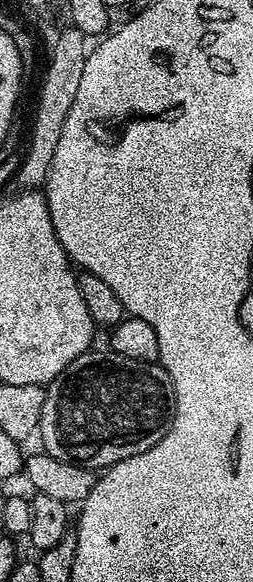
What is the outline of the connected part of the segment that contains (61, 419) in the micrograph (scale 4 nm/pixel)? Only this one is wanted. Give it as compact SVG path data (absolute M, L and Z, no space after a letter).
M88 351L73 359L63 374L46 386L45 407L41 407L37 437L43 440L42 452L53 455L53 459L71 461L92 471L102 471L121 463L121 459L133 459L133 455L149 451L149 447L164 437L175 418L175 392L162 365L125 359L125 355L110 351L95 352Z

